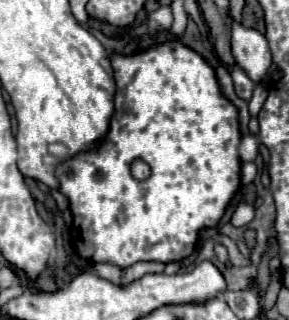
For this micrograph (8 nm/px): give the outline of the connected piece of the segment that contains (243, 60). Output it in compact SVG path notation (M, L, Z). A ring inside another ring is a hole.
M235 22L231 30L231 46L233 46L235 62L247 72L247 76L255 84L261 82L269 66L273 64L265 36L259 34L257 30L245 28Z

